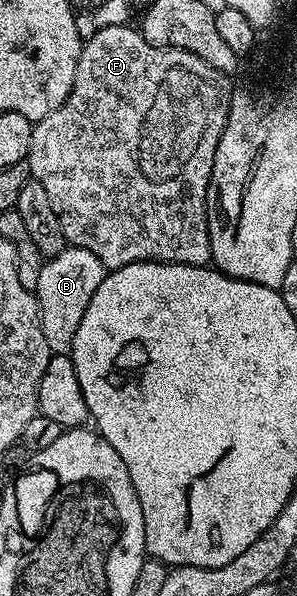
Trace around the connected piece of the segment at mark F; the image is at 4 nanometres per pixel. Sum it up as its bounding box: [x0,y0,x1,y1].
[27,24,234,271]

